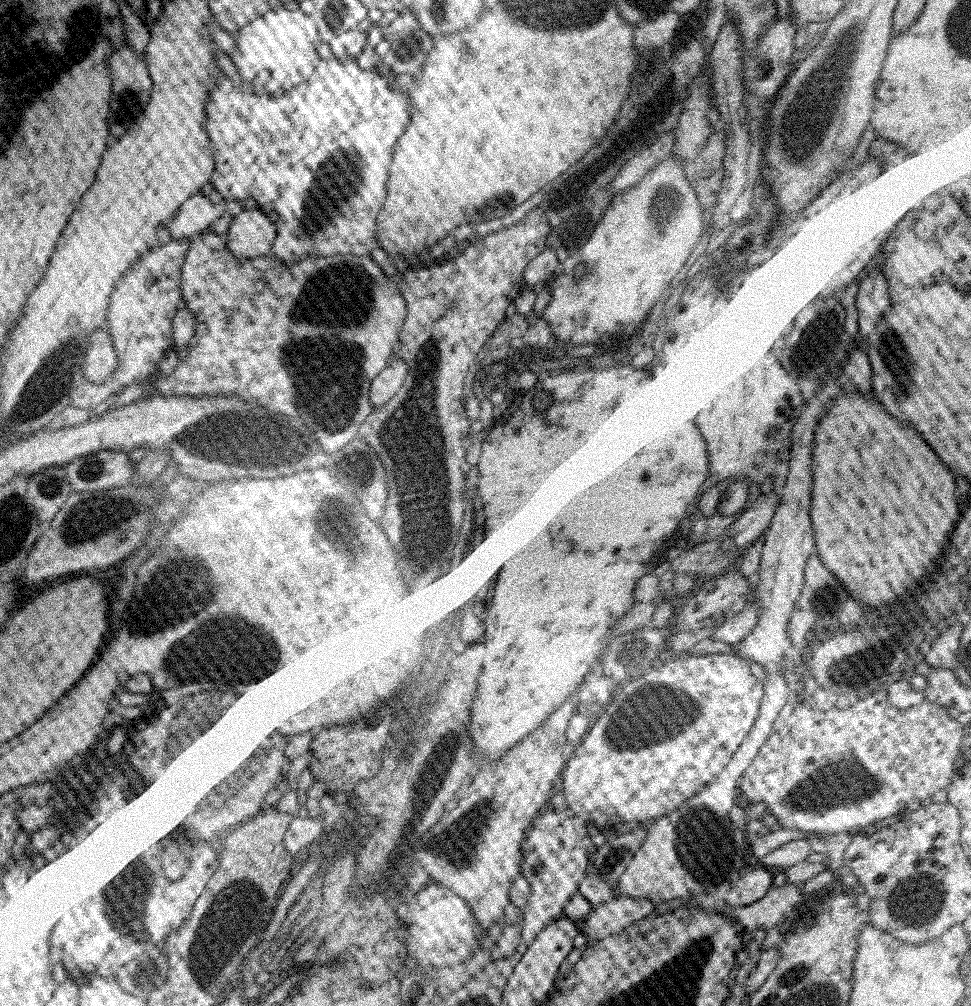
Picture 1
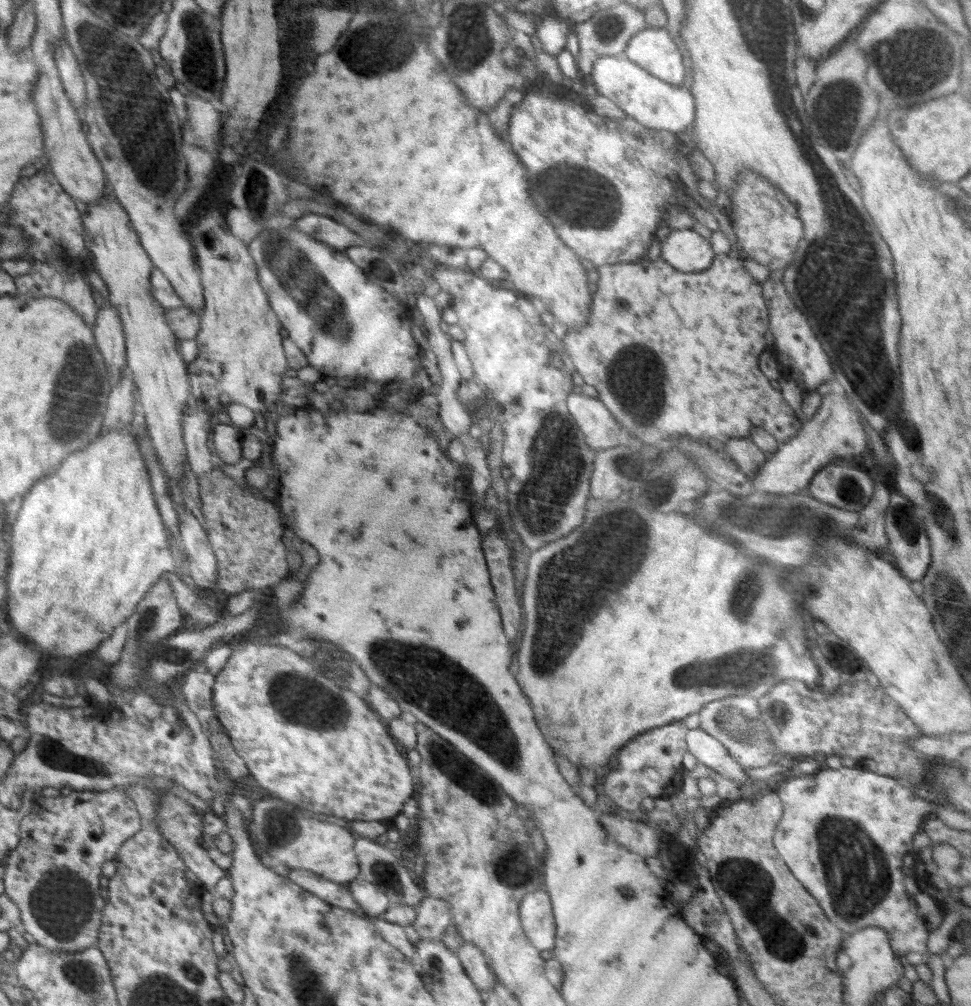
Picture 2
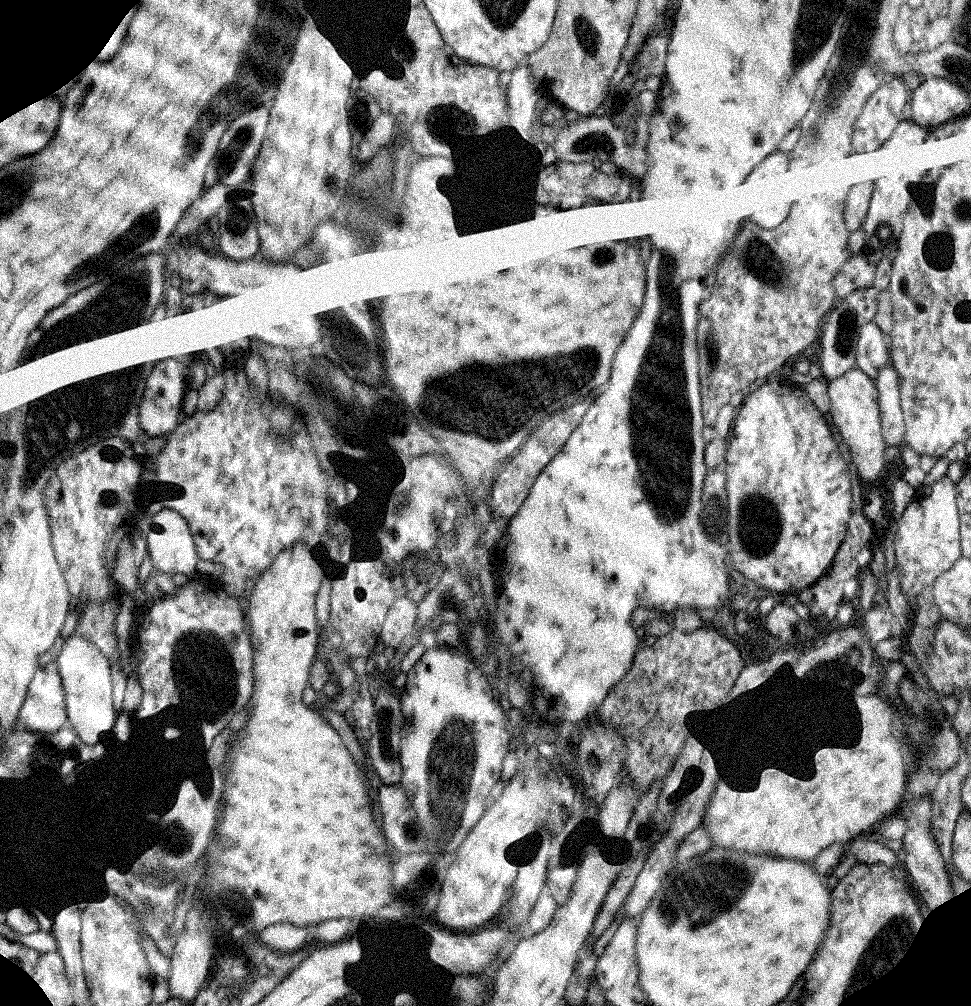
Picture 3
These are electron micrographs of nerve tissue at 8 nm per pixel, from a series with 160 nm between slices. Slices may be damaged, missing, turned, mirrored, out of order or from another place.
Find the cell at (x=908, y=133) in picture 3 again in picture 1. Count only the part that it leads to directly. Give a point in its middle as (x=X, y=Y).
(x=528, y=984)

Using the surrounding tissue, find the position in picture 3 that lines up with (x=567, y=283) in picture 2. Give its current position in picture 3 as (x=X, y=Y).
(x=272, y=609)

